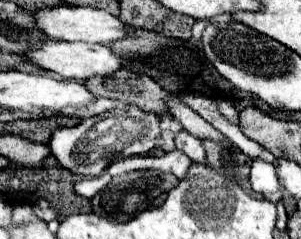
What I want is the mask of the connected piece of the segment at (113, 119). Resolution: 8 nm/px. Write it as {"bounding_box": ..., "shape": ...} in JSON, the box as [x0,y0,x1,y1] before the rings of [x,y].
{"bounding_box":[48,105,162,199],"shape":[[[126,105],[122,109],[112,109],[102,115],[84,119],[74,127],[56,129],[50,137],[48,147],[62,167],[70,169],[72,173],[92,177],[92,179],[82,179],[76,183],[76,193],[80,197],[92,199],[98,191],[102,191],[110,183],[110,175],[104,171],[108,169],[110,163],[114,163],[120,157],[148,153],[156,145],[156,139],[160,137],[160,133],[162,133],[162,127],[160,127],[160,117],[156,113],[144,113],[142,109],[134,105]]]}

